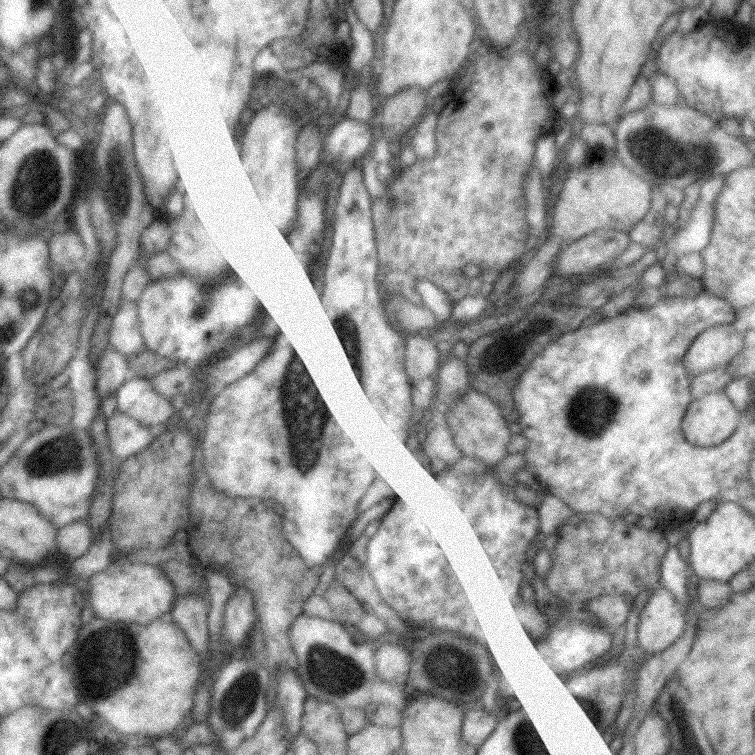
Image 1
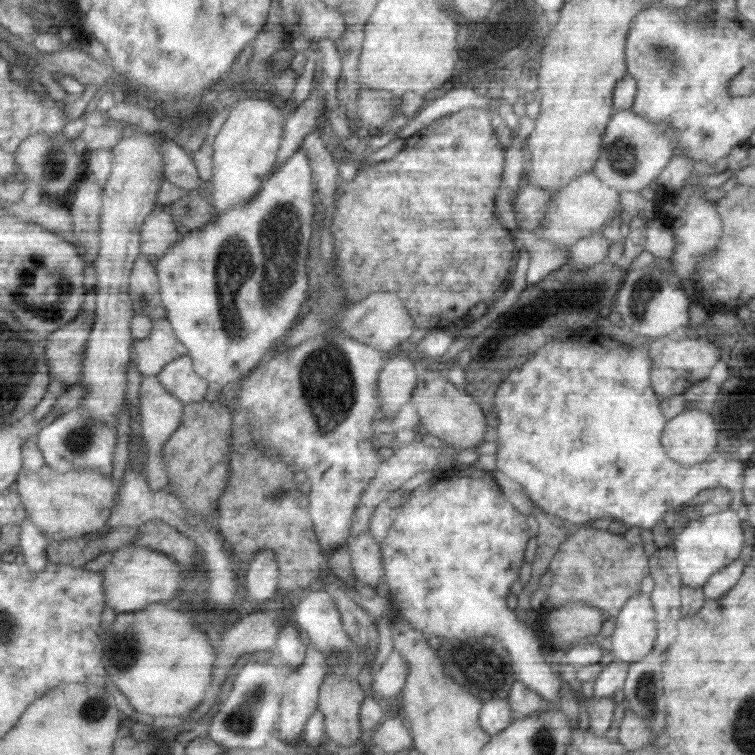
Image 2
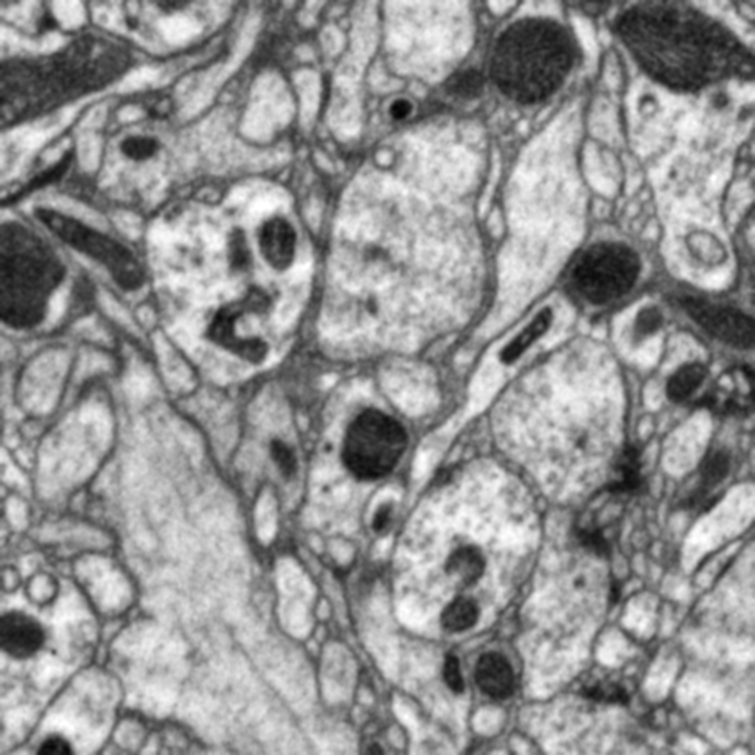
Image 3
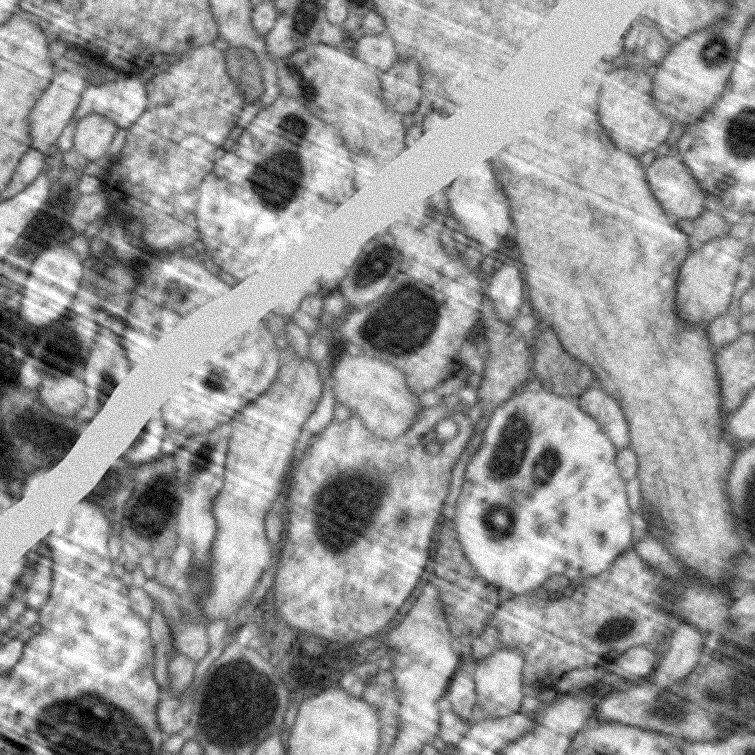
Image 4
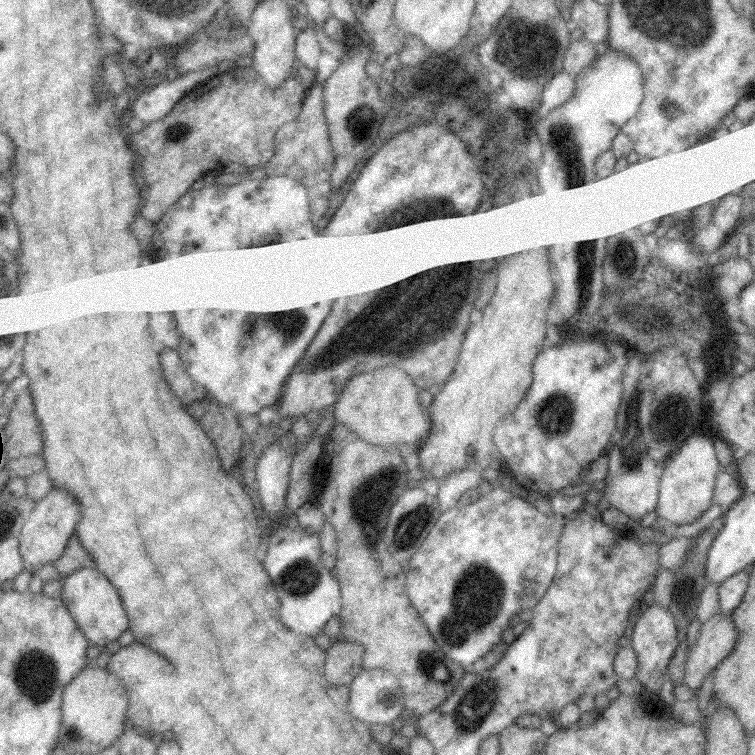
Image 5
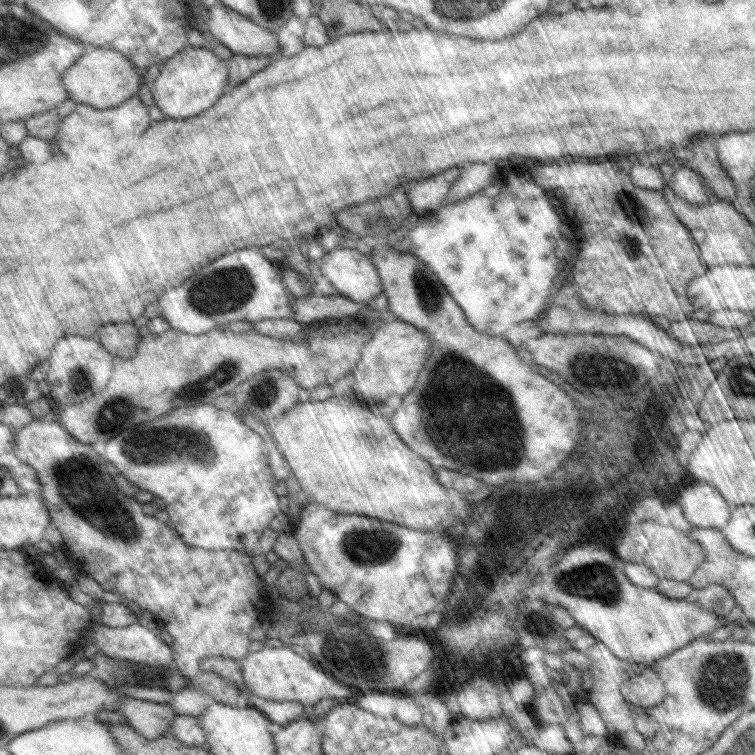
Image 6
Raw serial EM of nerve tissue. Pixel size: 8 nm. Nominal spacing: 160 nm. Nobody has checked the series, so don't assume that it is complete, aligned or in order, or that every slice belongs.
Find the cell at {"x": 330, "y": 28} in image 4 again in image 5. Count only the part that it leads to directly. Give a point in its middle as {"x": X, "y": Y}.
{"x": 568, "y": 650}

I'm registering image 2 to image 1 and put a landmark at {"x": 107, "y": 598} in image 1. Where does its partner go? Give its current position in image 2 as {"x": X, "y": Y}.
{"x": 137, "y": 581}

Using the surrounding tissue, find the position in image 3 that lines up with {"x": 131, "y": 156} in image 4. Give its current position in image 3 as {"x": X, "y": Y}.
{"x": 608, "y": 585}

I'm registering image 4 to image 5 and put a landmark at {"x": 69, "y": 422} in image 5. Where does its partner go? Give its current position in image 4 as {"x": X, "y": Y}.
{"x": 702, "y": 362}

